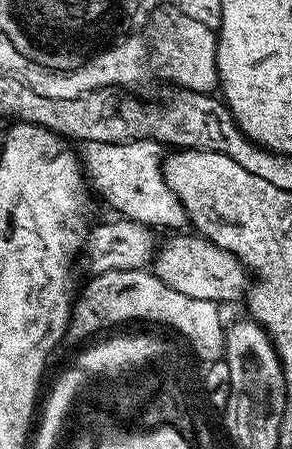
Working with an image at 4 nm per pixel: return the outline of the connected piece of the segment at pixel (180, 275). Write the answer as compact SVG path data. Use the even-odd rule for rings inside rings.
M171 235L165 244L156 252L153 260L153 272L160 277L173 291L189 295L189 299L205 299L216 303L235 301L244 296L249 288L248 270L229 251L217 247L204 237L195 235Z

